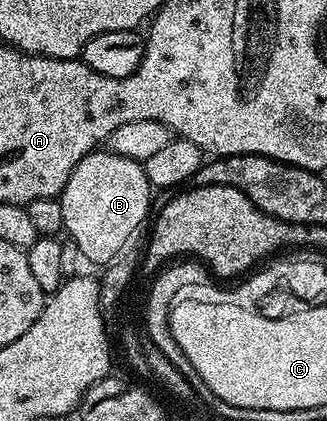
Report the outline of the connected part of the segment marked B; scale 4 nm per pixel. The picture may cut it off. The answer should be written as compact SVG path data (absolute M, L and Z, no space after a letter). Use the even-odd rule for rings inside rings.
M98 149L91 152L71 173L67 185L60 193L61 208L63 209L64 230L68 238L73 239L78 245L80 258L90 259L98 265L106 265L116 257L116 253L126 242L126 238L142 230L141 222L149 211L149 194L151 188L149 178L145 176L145 168L134 159L128 159L122 155L116 155L108 149Z

